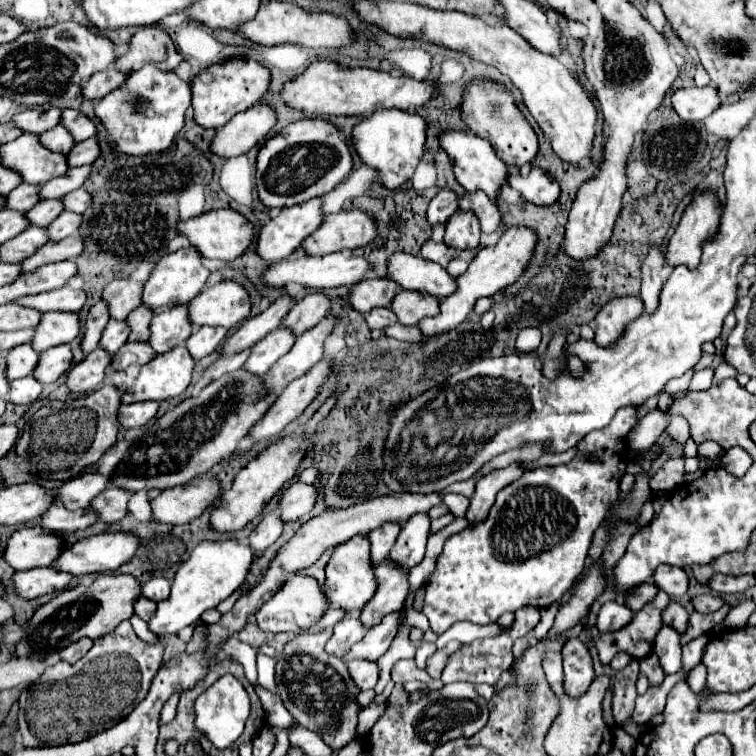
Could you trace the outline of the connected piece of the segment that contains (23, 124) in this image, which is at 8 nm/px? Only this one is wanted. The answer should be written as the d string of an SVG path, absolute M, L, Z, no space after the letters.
M26 109L12 117L14 127L18 127L22 133L34 133L34 135L50 131L52 127L58 125L58 121L60 121L60 109L48 109L48 111Z

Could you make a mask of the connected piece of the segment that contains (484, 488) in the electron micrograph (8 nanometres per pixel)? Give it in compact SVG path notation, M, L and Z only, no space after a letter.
M512 463L506 469L498 469L498 471L492 471L490 475L480 477L478 485L476 485L476 491L470 499L470 511L468 511L470 523L484 521L488 517L490 507L494 505L496 493L500 489L504 489L508 483L512 483L514 479L518 479L522 473L524 473L524 469L520 469L518 463Z

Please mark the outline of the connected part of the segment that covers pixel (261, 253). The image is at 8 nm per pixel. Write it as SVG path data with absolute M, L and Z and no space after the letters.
M310 199L296 207L282 209L278 217L262 225L256 241L256 255L268 263L286 259L322 223L322 199Z

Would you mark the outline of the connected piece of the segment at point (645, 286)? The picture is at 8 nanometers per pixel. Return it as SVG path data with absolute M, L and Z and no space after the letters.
M652 245L644 263L642 263L642 291L640 297L644 301L646 313L652 313L658 307L658 297L662 289L662 277L660 271L666 265L664 253L660 245Z

